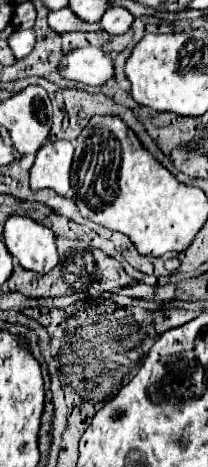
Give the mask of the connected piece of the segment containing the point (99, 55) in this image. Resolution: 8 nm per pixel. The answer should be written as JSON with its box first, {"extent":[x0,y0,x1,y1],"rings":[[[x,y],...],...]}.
{"extent":[60,47,114,85],"rings":[[[98,47],[74,49],[62,59],[60,75],[84,85],[104,85],[114,77],[114,61]]]}

